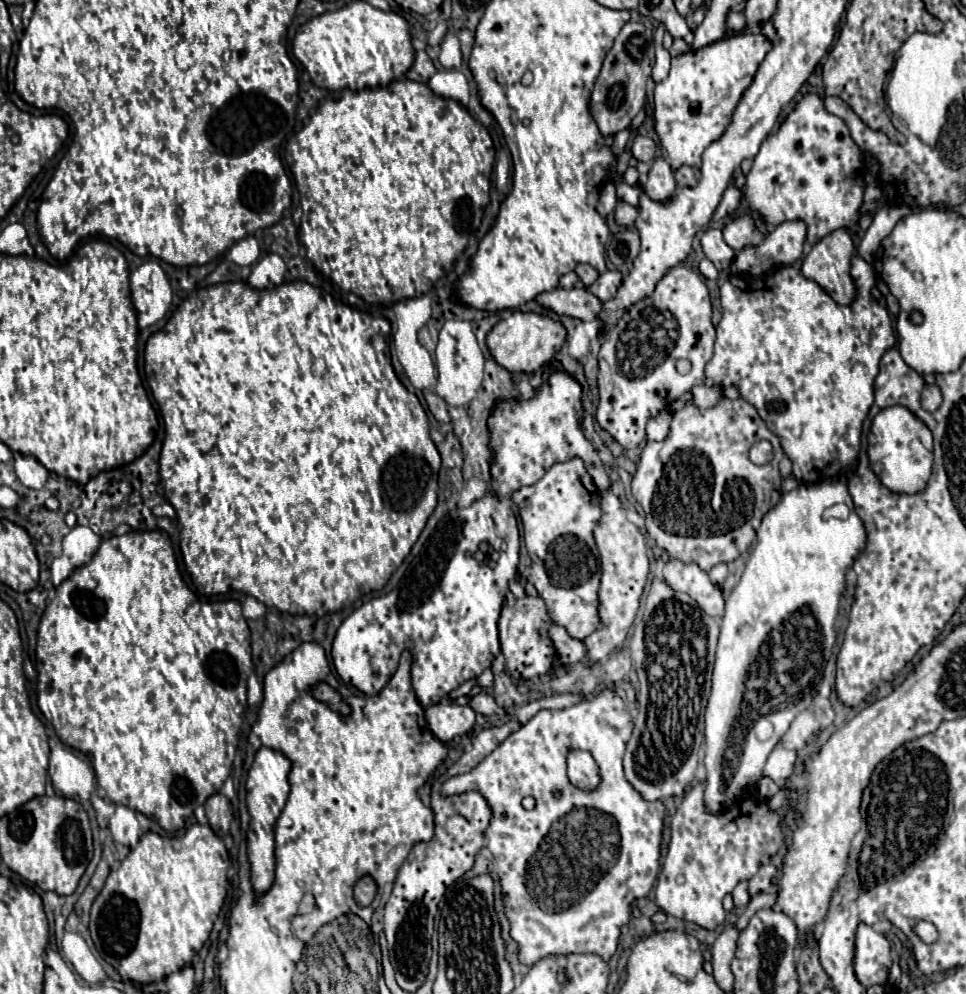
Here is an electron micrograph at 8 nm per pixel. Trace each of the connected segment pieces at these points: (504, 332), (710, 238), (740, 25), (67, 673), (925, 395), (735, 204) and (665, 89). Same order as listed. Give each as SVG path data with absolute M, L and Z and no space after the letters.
M514 311L508 319L498 321L490 329L490 333L486 335L486 345L498 365L508 369L510 373L528 373L530 375L530 373L538 371L542 365L546 365L560 351L564 339L566 339L566 329L562 327L562 323L552 321L544 315Z
M706 229L702 235L702 249L704 255L716 265L718 271L728 269L734 259L734 249L730 249L722 237L720 229Z
M728 13L728 17L726 17L726 33L740 33L740 31L744 31L744 27L748 25L748 21L746 21L746 17L742 15L742 13Z
M130 531L126 535L112 535L104 539L94 553L92 561L74 569L74 573L56 587L56 597L48 603L40 627L37 629L37 660L43 667L36 667L37 703L59 739L66 745L86 753L92 761L98 785L106 791L112 803L124 803L134 811L160 823L166 831L182 829L186 819L198 805L204 805L212 791L220 791L230 775L237 752L238 731L243 723L246 707L246 671L250 667L250 630L242 615L238 601L228 600L201 603L197 595L186 585L178 570L174 551L164 531Z
M922 390L921 392L921 405L927 411L933 412L937 410L942 400L940 390Z
M730 185L714 213L714 221L720 221L732 213L736 213L740 209L740 203L742 203L742 191L736 187L736 185Z
M740 33L672 59L670 75L654 91L654 121L660 143L674 169L680 165L700 167L702 151L724 133L736 103L770 49L772 43L762 35Z

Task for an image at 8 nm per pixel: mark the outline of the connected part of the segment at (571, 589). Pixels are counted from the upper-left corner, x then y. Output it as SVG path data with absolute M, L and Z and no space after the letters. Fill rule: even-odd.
M570 459L564 463L554 463L546 475L534 485L534 495L517 505L524 528L523 540L532 559L530 583L536 587L538 595L548 607L552 623L562 625L570 637L584 641L596 629L604 627L598 615L598 591L600 591L600 555L594 543L594 527L600 519L600 493L586 473L582 459Z

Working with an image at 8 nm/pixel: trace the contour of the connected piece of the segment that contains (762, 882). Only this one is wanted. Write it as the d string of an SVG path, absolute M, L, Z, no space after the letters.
M762 865L758 869L758 873L750 879L750 887L748 887L748 893L750 895L756 895L756 893L762 893L762 891L768 891L772 887L772 881L776 877L776 867L774 865Z

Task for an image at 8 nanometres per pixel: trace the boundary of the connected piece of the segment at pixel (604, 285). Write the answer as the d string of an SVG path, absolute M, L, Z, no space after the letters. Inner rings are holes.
M606 271L604 275L600 275L592 285L588 285L586 289L596 295L600 301L608 301L610 297L614 297L618 285L622 281L622 275L620 271Z

